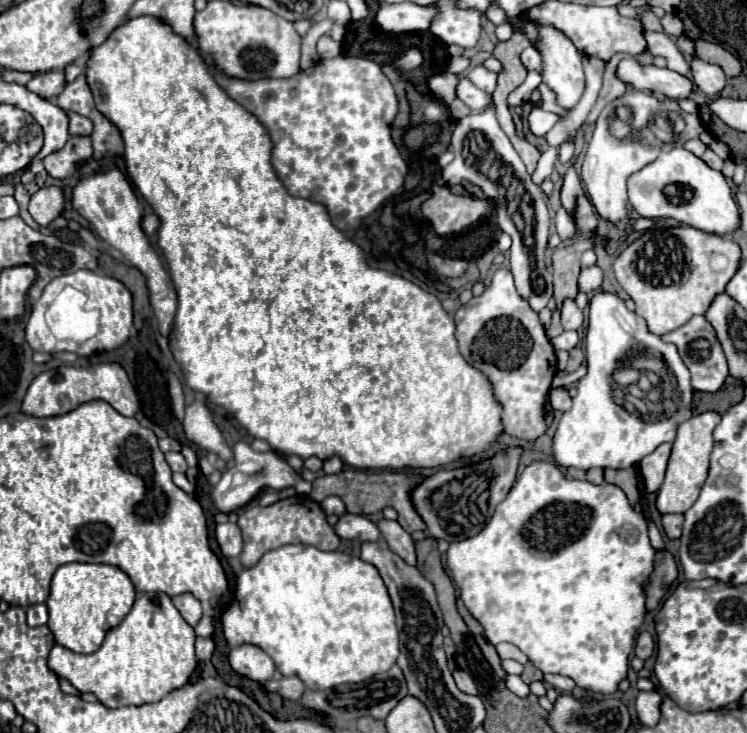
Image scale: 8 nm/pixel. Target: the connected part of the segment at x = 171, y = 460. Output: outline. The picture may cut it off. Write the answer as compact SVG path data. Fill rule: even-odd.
M168 451L168 453L166 453L166 461L168 461L168 465L170 465L172 471L180 471L180 473L186 471L186 459L182 457L182 453L178 453L178 451Z

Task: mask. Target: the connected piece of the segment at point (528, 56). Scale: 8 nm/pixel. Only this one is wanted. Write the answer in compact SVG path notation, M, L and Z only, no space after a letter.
M528 47L522 51L522 65L528 69L528 71L538 71L542 73L542 55L536 47Z

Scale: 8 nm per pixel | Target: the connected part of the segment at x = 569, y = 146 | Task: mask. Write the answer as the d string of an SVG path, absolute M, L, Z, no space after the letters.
M576 139L564 141L564 143L558 147L558 157L560 157L560 161L562 161L562 163L570 161L570 157L576 153L576 149L578 149L578 141L576 141Z

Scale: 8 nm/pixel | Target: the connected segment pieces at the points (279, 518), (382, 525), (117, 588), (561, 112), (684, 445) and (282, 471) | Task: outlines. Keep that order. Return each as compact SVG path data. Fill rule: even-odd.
M304 495L280 499L268 507L248 505L238 513L238 527L242 529L242 537L244 537L244 549L240 555L240 563L244 567L254 565L254 561L258 561L258 557L262 557L262 553L290 545L290 543L314 545L322 551L334 551L340 543L338 535L326 521L326 513L322 511L320 503L316 503Z
M382 519L382 521L378 523L378 529L380 529L382 537L386 539L386 543L390 545L390 549L394 549L394 553L398 553L408 565L416 565L414 541L412 541L412 537L398 525L398 521L386 521L386 519Z
M90 563L62 565L52 577L50 595L46 601L50 613L48 627L54 633L58 645L76 653L94 653L100 649L106 633L120 625L120 621L130 613L134 599L134 585L130 577L118 567Z
M544 81L538 85L538 91L540 91L540 107L542 107L544 111L552 111L552 113L556 113L558 117L566 117L568 111L558 105L554 91L552 91Z
M708 411L708 413L694 415L688 421L680 423L678 435L672 445L672 455L670 455L668 469L666 469L666 479L664 479L664 483L658 491L658 497L656 497L656 507L662 515L664 513L686 513L696 503L700 489L708 477L708 461L710 461L710 451L714 445L712 431L718 425L718 421L720 421L720 415L714 411Z
M238 441L234 445L234 459L236 459L236 465L226 471L220 479L220 483L214 487L212 491L212 499L214 499L214 505L218 511L222 513L230 513L242 505L246 505L248 501L252 501L264 487L270 487L270 489L286 489L286 487L298 487L302 483L302 479L294 473L294 469L282 459L278 457L274 451L268 451L268 453L258 453L254 451L246 441Z

